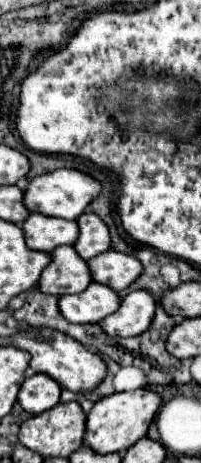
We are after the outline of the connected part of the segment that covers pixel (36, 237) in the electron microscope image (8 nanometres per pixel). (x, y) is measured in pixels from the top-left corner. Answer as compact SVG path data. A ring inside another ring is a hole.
M32 213L24 225L26 245L36 251L50 253L58 245L74 245L78 239L78 223L68 219L50 219L48 215Z

